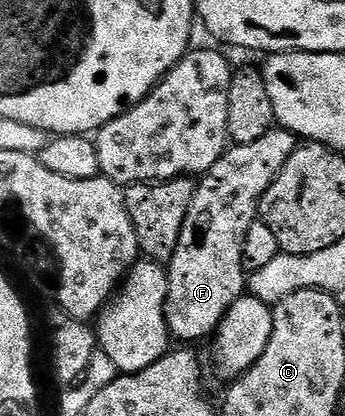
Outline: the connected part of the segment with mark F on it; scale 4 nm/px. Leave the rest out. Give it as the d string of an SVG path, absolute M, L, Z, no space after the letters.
M278 126L272 127L270 130L264 131L261 138L257 138L257 142L245 142L244 144L231 144L221 158L217 158L217 162L213 162L213 166L198 181L195 193L193 194L193 202L187 211L185 218L185 226L181 226L181 238L177 238L177 250L173 254L170 264L166 265L167 283L165 285L165 295L162 297L164 320L167 323L167 329L170 335L179 342L191 342L187 340L203 340L214 337L219 323L225 318L225 314L233 306L233 302L237 302L239 297L245 292L245 273L243 271L243 247L245 246L245 234L249 234L249 226L253 226L253 222L259 219L259 203L265 194L265 190L269 190L269 186L273 186L273 182L277 178L277 174L281 174L281 166L285 166L285 162L289 162L289 158L295 152L297 147L297 138L287 129Z

